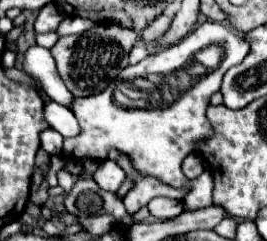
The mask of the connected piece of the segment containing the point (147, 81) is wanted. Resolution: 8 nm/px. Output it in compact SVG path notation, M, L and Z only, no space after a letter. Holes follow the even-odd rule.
M219 22L201 24L179 44L121 70L115 82L111 82L101 94L77 98L71 110L81 124L81 134L77 138L65 138L63 154L75 160L89 156L103 162L107 160L107 150L117 148L131 158L137 174L153 176L173 188L181 188L187 182L185 174L181 174L183 158L195 152L199 142L213 136L213 128L205 118L209 98L219 90L223 74L237 62L243 62L247 54L249 46L241 32L235 32ZM211 44L223 46L225 56L221 64L205 76L199 76L189 90L181 92L179 70L187 68L193 56Z

